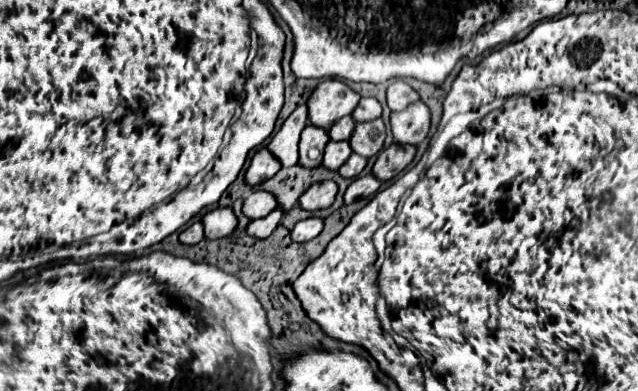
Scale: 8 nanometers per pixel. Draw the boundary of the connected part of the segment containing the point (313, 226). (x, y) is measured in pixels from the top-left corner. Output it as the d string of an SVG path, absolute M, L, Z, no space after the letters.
M310 217L310 219L298 221L296 227L290 231L290 237L292 237L292 241L296 241L296 243L304 243L304 241L310 241L310 239L314 239L316 235L320 235L320 231L322 231L322 219Z

